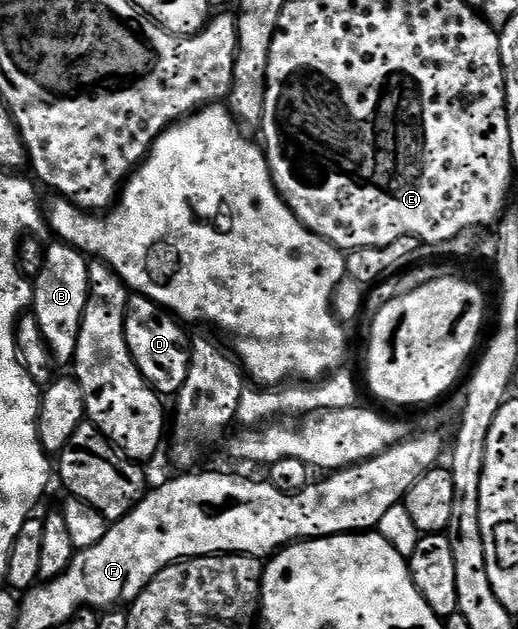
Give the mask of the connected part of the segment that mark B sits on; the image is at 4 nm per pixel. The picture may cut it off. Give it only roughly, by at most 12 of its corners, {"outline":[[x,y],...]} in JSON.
{"outline":[[54,242],[31,308],[60,365],[75,358],[89,260]]}

